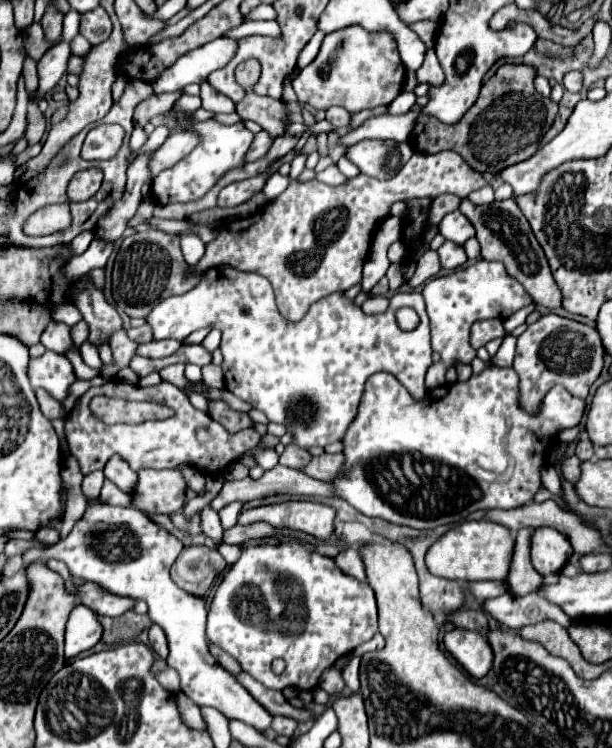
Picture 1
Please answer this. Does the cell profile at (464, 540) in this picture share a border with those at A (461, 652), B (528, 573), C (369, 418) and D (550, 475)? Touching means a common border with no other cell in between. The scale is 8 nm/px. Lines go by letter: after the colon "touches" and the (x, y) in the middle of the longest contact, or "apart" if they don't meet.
A: apart
B: touches (512, 557)
C: touches (458, 523)
D: apart

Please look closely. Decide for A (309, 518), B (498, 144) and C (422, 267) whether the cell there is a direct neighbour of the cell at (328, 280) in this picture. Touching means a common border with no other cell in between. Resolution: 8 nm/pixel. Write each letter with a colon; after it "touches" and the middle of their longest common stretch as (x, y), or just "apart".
A: apart
B: touches (453, 151)
C: apart

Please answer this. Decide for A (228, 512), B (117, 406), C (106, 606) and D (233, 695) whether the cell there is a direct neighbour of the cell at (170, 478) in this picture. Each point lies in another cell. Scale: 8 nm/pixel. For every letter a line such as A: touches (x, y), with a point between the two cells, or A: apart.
A: apart
B: apart
C: apart
D: touches (139, 509)

